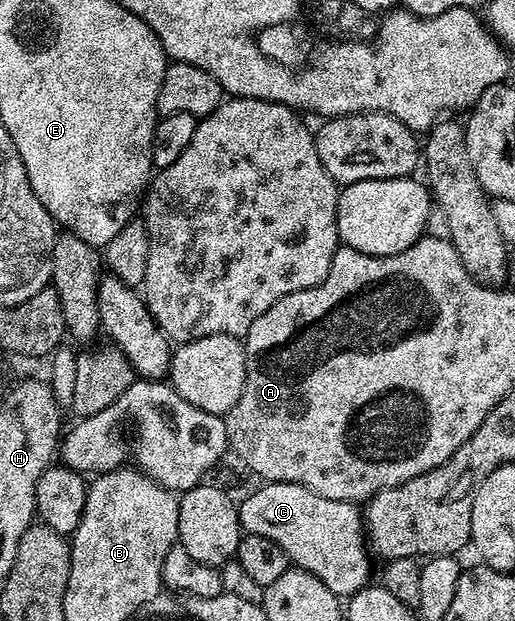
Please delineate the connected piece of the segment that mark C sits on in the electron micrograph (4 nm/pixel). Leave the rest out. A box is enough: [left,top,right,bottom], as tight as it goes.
[238,481,372,599]

